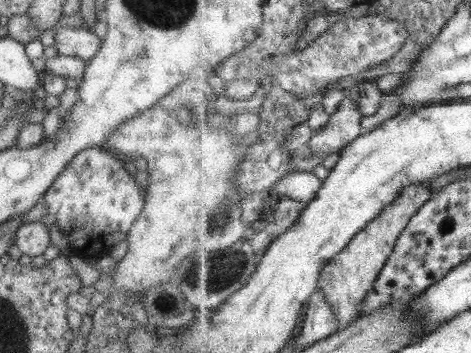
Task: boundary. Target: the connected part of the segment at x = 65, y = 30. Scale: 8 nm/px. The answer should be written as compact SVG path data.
M61 25L53 34L53 47L59 55L88 60L99 49L100 41L85 27Z

